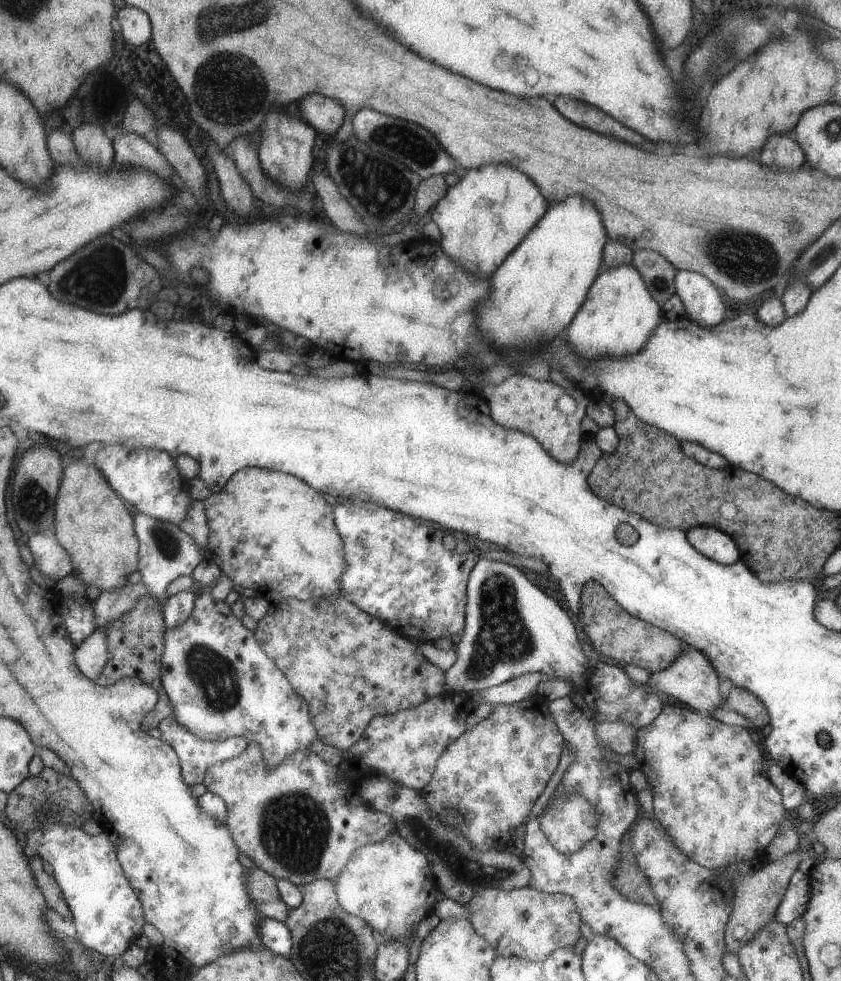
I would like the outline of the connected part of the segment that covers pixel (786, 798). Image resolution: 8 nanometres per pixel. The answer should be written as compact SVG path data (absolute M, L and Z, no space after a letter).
M770 763L767 772L769 780L776 785L777 790L781 793L781 806L786 812L807 802L803 784L793 776L789 776L777 763Z

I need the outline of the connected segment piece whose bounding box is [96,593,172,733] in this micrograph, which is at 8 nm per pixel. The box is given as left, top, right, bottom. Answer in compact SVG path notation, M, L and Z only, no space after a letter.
M149 593L141 598L137 598L135 606L127 610L119 620L107 627L107 642L109 642L109 660L103 674L97 680L101 686L115 684L123 678L139 678L143 684L156 689L159 700L152 711L149 711L140 726L144 732L149 732L152 728L157 728L159 722L172 713L172 704L166 692L163 690L160 681L160 658L163 654L163 637L165 625L162 619L162 605Z

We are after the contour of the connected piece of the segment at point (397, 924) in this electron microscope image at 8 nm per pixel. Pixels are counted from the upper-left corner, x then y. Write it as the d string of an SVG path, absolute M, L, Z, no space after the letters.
M397 832L389 834L383 842L356 848L333 882L341 910L367 922L379 942L397 940L405 942L408 949L417 924L429 914L432 904L440 897L429 860L422 852L411 848Z

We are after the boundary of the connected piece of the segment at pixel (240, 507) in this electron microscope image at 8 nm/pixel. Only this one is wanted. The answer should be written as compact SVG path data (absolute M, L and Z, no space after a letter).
M243 468L229 479L221 492L202 500L208 534L204 558L215 562L221 575L231 578L239 597L253 597L273 602L282 598L331 598L341 592L341 572L345 564L344 545L331 520L331 506L308 484L295 476L263 468Z

